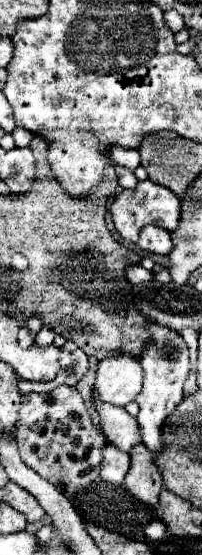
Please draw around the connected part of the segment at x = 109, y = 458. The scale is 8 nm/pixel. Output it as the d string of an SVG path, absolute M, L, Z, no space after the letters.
M107 442L105 448L103 448L101 478L105 482L111 482L111 484L121 486L127 470L129 470L129 454L127 452L121 452L115 444Z

